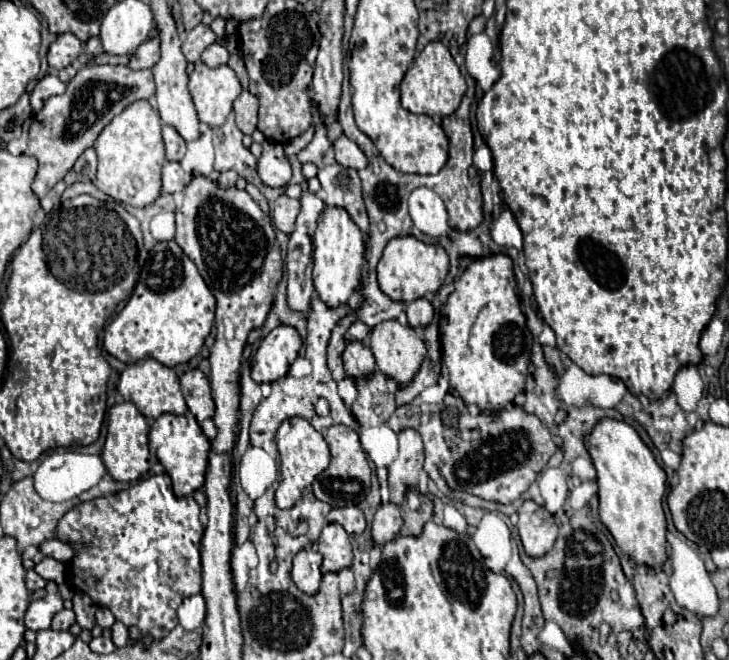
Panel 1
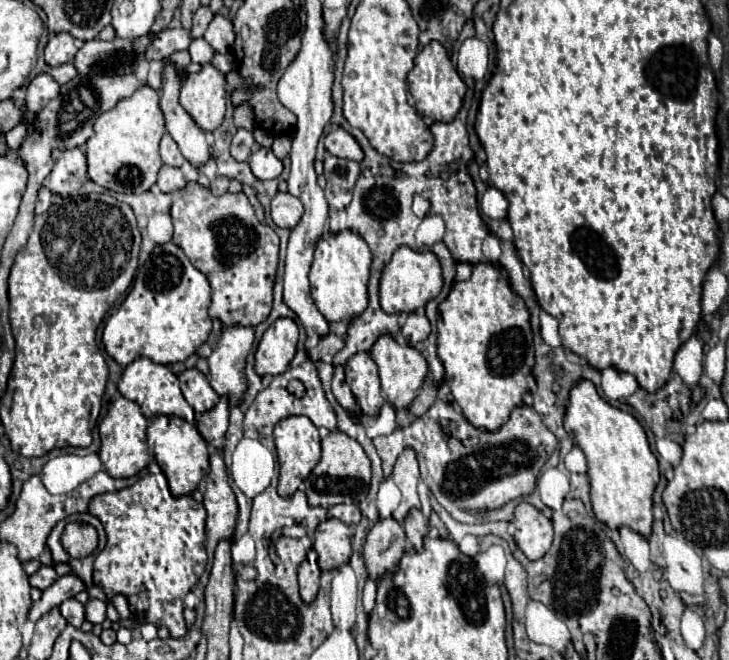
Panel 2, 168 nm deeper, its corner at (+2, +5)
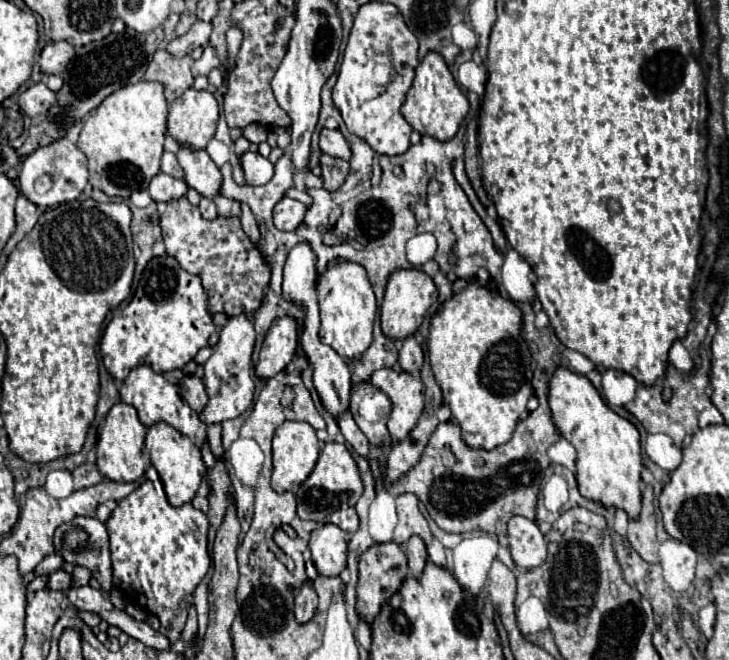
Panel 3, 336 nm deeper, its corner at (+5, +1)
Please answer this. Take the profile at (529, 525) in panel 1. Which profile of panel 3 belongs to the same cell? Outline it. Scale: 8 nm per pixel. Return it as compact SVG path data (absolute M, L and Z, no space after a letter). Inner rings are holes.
M512 517L508 523L510 551L516 567L532 569L546 559L546 541L538 525L526 517Z

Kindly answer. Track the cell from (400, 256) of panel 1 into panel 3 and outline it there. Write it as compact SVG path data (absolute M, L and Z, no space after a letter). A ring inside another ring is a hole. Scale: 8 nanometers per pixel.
M400 269L396 271L386 285L386 293L384 293L384 301L380 307L380 321L382 321L382 333L394 341L398 339L406 339L410 335L414 335L418 331L418 327L422 325L430 305L438 299L438 291L436 285L432 283L432 279L418 271L418 269Z

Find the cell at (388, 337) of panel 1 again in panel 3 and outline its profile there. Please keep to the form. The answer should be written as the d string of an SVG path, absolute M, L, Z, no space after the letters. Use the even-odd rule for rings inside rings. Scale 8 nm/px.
M378 369L372 375L372 385L392 401L388 429L394 441L404 441L424 409L424 385L420 379L404 371Z

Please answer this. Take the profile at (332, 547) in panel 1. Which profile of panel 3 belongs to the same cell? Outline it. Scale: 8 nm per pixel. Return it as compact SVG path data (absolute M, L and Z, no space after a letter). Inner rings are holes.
M326 523L312 531L310 543L312 561L320 575L336 577L342 569L346 569L347 541L346 533L332 523Z

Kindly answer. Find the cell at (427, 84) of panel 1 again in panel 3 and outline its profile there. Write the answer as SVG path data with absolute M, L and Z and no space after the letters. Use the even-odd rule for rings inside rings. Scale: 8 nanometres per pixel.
M428 53L420 61L420 65L416 69L414 83L412 83L412 87L410 87L408 95L406 95L406 101L404 101L402 109L400 109L402 117L420 135L428 135L428 137L434 137L438 141L450 141L458 133L460 123L468 115L468 109L470 109L468 97L456 85L456 81L454 81L452 73L448 71L448 65L442 59L442 55Z

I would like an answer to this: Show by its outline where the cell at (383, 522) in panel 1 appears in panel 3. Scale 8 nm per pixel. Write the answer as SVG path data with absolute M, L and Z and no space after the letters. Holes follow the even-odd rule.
M378 543L372 545L366 553L362 553L358 561L358 587L356 587L356 615L372 625L376 615L380 613L382 605L400 589L402 581L410 577L410 569L406 563L406 555L402 553L400 545L396 543Z

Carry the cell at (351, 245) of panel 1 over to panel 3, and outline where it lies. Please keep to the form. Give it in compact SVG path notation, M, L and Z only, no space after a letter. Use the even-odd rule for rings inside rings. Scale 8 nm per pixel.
M336 259L328 271L318 279L320 305L320 341L330 345L346 363L360 361L364 351L372 345L372 323L376 317L376 297L364 267Z

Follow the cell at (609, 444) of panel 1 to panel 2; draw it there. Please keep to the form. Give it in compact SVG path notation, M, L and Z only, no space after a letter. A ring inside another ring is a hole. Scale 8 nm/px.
M581 381L569 393L565 431L587 457L595 517L609 529L627 527L649 539L653 527L653 491L659 483L659 469L657 457L653 455L639 421L605 403L591 381Z

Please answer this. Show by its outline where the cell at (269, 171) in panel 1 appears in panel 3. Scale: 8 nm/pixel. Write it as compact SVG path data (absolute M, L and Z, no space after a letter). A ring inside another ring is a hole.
M246 151L240 157L240 165L242 165L248 185L266 185L274 175L274 165L260 153Z

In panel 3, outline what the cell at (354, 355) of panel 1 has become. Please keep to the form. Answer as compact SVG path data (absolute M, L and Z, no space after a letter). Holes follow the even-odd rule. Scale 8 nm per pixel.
M370 383L354 385L350 413L360 431L368 437L370 445L392 445L392 437L386 427L390 415L390 399L380 389L372 387Z

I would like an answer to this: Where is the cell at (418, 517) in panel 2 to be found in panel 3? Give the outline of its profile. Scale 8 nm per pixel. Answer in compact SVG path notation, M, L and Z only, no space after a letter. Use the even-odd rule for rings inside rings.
M410 537L404 545L402 545L406 557L408 557L408 567L410 567L410 573L414 577L420 577L422 575L422 569L428 561L428 553L426 553L426 545L420 537Z

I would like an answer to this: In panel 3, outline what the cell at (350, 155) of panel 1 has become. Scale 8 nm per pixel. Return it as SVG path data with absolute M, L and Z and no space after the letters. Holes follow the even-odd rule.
M322 129L320 131L320 149L322 153L330 155L330 157L340 157L340 159L348 159L350 157L350 145L346 143L344 135L336 129Z

